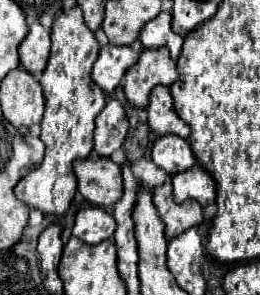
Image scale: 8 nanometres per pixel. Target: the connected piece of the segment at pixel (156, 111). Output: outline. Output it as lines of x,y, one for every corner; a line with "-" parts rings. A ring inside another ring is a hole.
157,85
149,95
149,107
147,107
147,125
157,135
179,135
183,139
189,137
189,127
179,119
179,115
173,109
173,99
169,93
169,87

